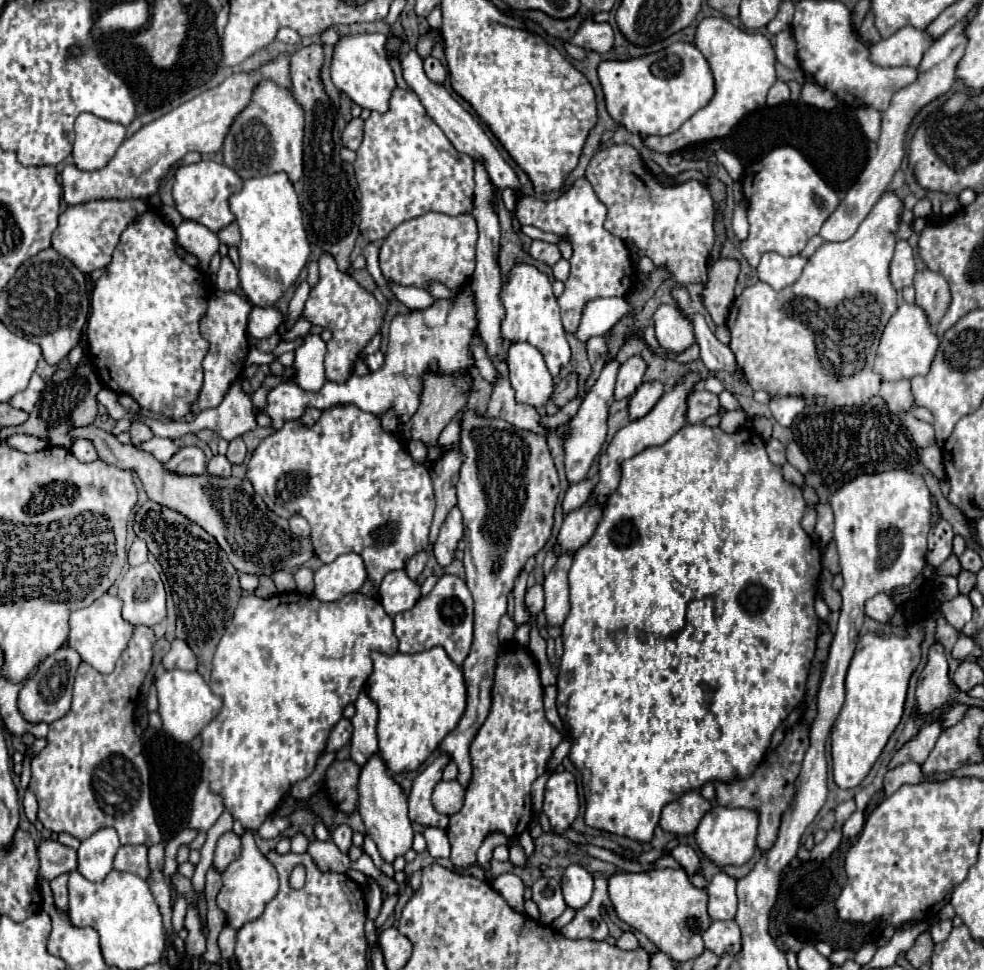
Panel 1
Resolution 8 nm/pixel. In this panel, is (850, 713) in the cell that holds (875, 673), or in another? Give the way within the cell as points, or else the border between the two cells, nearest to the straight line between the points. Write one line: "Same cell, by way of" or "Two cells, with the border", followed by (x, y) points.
Same cell, by way of (855, 687)

